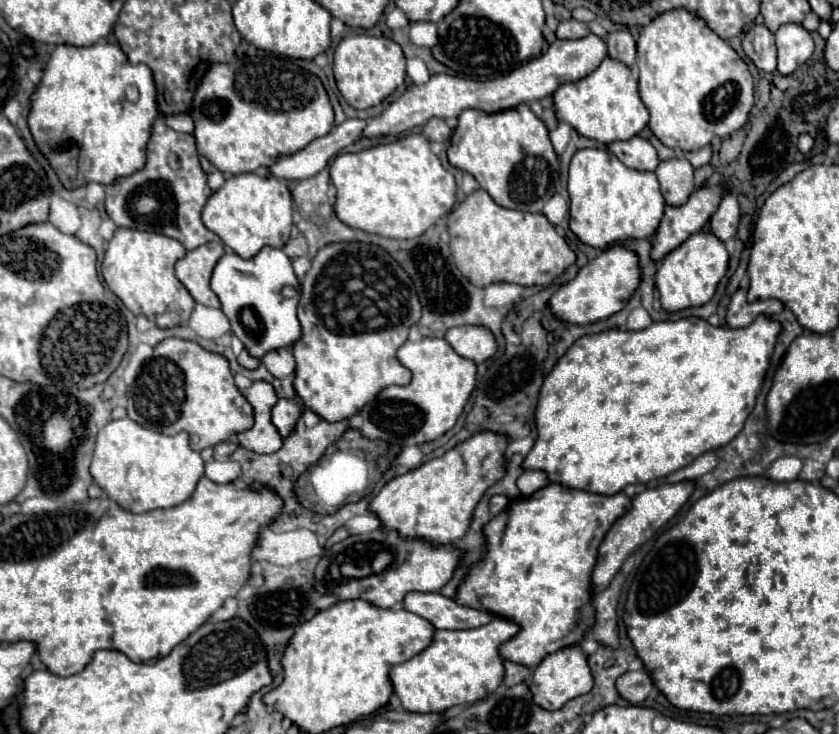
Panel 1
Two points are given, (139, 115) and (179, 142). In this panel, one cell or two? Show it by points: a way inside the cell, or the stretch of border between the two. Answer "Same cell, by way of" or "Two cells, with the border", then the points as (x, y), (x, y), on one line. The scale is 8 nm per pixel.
Two cells, with the border (107, 186), (116, 182), (117, 178), (128, 177), (128, 175), (132, 175), (137, 170), (144, 168), (149, 138), (152, 134), (152, 125), (160, 115)

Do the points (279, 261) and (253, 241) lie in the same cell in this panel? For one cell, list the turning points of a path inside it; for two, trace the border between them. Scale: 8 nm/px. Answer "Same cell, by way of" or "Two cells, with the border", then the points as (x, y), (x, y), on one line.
Two cells, with the border (226, 249), (232, 250), (234, 253), (237, 253), (240, 257), (243, 257), (244, 259), (252, 259), (252, 257), (255, 257), (264, 247), (286, 249)

